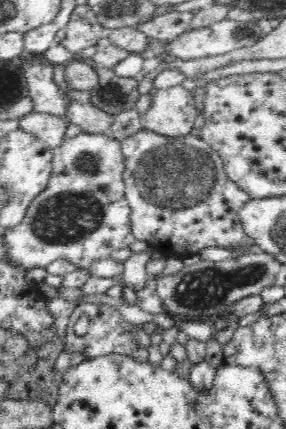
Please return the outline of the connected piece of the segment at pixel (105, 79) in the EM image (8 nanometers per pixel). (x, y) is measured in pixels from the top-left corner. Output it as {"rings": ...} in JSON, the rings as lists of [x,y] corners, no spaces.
{"rings":[[[95,66],[95,69],[98,83],[90,90],[90,103],[113,115],[135,107],[141,97],[135,78],[121,78],[105,67]]]}

